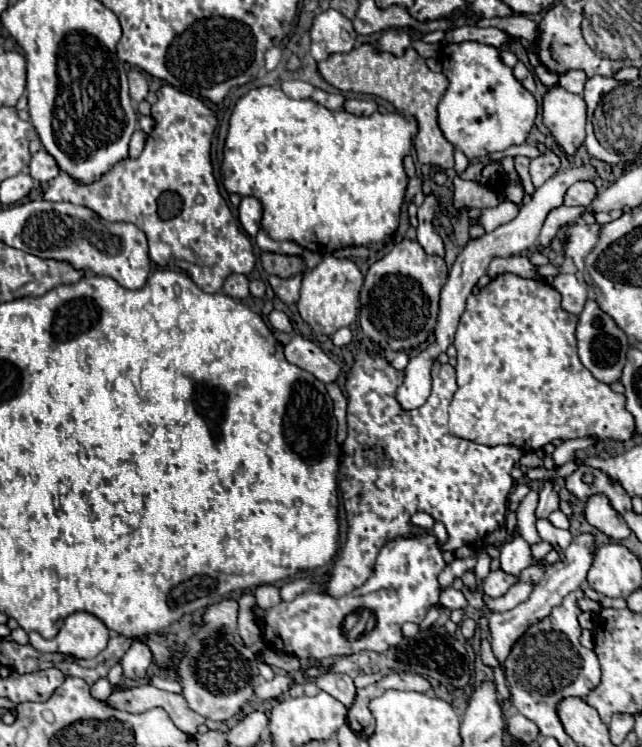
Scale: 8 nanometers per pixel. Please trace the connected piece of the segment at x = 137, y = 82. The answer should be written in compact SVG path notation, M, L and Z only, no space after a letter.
M129 70L129 88L131 88L131 98L135 102L141 102L147 98L149 88L147 88L147 82L139 70Z

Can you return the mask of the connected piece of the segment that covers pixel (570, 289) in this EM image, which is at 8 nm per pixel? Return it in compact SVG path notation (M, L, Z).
M557 274L551 282L551 286L561 294L563 302L561 306L569 314L581 314L585 300L587 300L587 288L579 284L579 280L573 274Z

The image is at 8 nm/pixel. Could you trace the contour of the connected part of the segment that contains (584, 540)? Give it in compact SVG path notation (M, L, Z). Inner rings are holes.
M579 534L573 538L573 542L569 544L569 548L565 550L565 560L563 562L557 562L553 566L549 566L545 572L543 572L543 578L541 582L533 588L529 600L525 600L523 604L515 606L513 610L507 610L507 612L501 612L501 614L491 614L489 618L489 628L491 628L491 650L495 654L495 658L503 664L505 658L509 656L509 650L511 650L511 644L531 626L535 624L535 620L543 620L543 616L549 616L551 614L551 608L557 606L563 596L567 596L569 592L577 590L581 586L581 582L585 582L587 578L587 572L595 560L595 550L597 550L597 544L595 544L597 536L593 534Z

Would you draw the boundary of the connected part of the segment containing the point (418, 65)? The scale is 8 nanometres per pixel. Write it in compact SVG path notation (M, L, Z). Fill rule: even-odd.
M363 44L357 50L351 50L347 54L331 54L327 60L319 62L321 76L335 88L343 92L359 92L359 94L371 94L379 96L387 102L391 102L397 110L409 112L417 118L419 134L415 138L415 150L421 164L437 166L441 170L453 168L453 150L451 142L445 140L439 122L437 122L437 104L441 96L447 90L447 78L443 74L431 72L425 64L425 60L413 50L407 48L403 56L393 56L387 52L375 52L371 44Z

